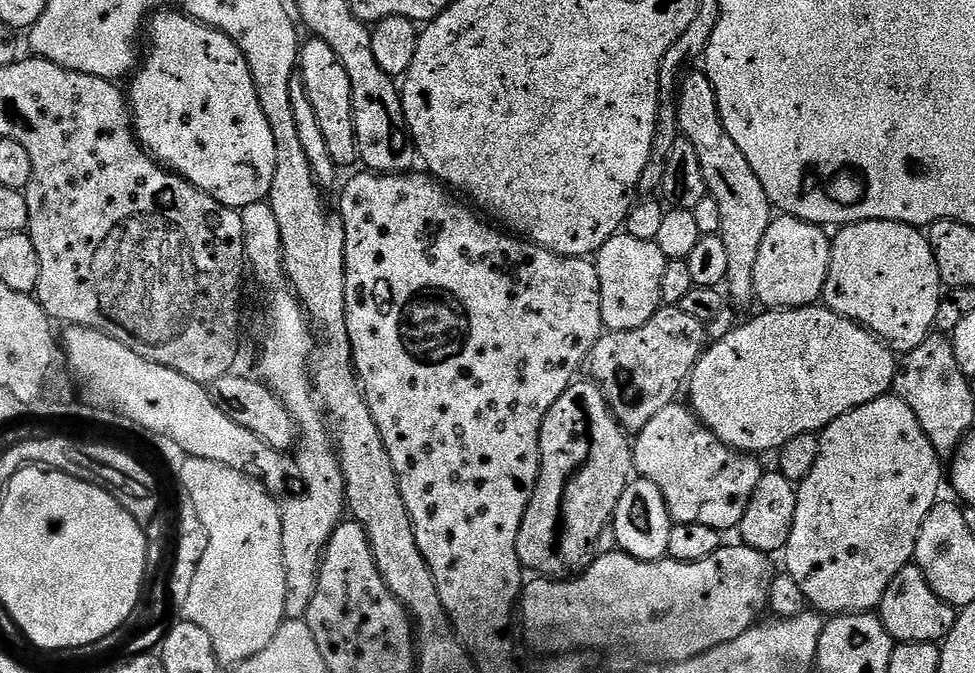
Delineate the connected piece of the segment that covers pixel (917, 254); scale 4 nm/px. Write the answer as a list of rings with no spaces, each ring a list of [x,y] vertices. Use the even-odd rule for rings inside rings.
[[[863,220],[857,224],[845,224],[837,232],[840,233],[831,237],[832,253],[822,297],[823,307],[860,324],[901,353],[922,346],[922,342],[933,335],[942,299],[938,262],[934,262],[934,250],[927,235],[913,224],[897,220]]]

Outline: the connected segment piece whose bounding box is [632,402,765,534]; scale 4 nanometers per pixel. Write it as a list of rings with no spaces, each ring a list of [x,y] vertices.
[[[673,402],[658,410],[649,420],[643,421],[641,430],[634,436],[632,446],[632,463],[635,471],[643,479],[654,482],[658,490],[666,498],[666,506],[673,521],[678,524],[686,522],[702,522],[704,526],[716,528],[721,534],[727,533],[727,528],[739,529],[742,514],[754,494],[754,486],[764,477],[765,469],[751,452],[739,452],[729,444],[724,444],[698,419],[687,403]]]

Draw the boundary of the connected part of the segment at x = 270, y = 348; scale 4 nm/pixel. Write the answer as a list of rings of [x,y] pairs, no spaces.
[[[267,202],[241,208],[239,214],[244,227],[244,255],[247,263],[251,271],[252,268],[256,271],[261,286],[272,292],[268,296],[268,333],[260,344],[258,376],[286,406],[286,410],[296,422],[298,433],[294,444],[294,468],[298,473],[298,480],[300,476],[301,482],[304,483],[304,493],[280,504],[282,554],[286,569],[284,615],[289,620],[298,620],[303,617],[312,591],[316,588],[316,573],[323,548],[346,512],[344,479],[325,417],[314,399],[314,389],[310,383],[314,333],[300,301],[286,287],[278,218],[274,218],[274,210]]]

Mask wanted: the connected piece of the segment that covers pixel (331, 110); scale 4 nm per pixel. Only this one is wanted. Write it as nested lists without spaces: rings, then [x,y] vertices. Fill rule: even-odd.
[[[308,38],[303,41],[298,61],[298,75],[304,79],[304,89],[310,98],[310,106],[314,106],[314,115],[318,117],[318,127],[326,138],[326,146],[330,150],[330,158],[334,158],[337,166],[356,164],[356,131],[354,130],[354,110],[350,102],[350,78],[346,78],[346,70],[342,62],[338,62],[338,54],[326,46],[324,40]]]

